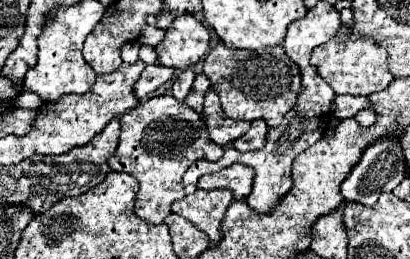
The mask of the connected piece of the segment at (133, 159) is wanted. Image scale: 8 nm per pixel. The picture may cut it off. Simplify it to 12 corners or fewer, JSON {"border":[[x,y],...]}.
{"border":[[170,94],[120,120],[108,164],[132,174],[134,214],[162,224],[184,170],[216,162],[204,118]]}

